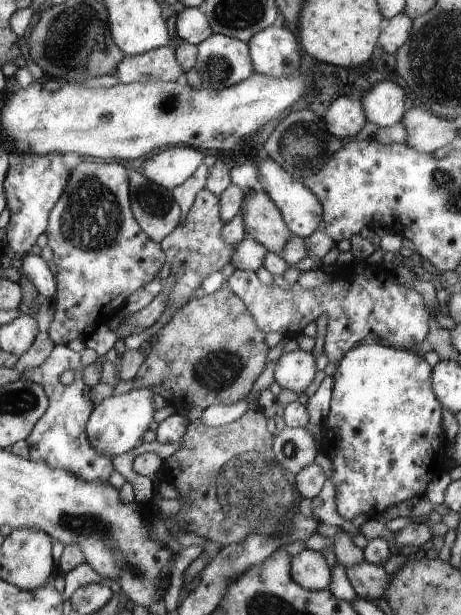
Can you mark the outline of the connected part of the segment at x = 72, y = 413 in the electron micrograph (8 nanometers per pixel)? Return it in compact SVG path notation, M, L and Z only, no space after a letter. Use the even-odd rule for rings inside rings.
M55 344L42 365L23 371L21 379L43 386L49 401L44 415L36 421L36 425L25 440L29 445L30 458L33 460L47 461L54 467L76 474L76 477L87 480L98 478L108 482L110 473L114 470L112 463L114 458L107 458L97 452L87 436L87 421L94 406L89 398L88 385L82 379L83 369L81 353L74 352L66 344ZM68 369L74 371L75 378L70 385L64 385L60 377Z

